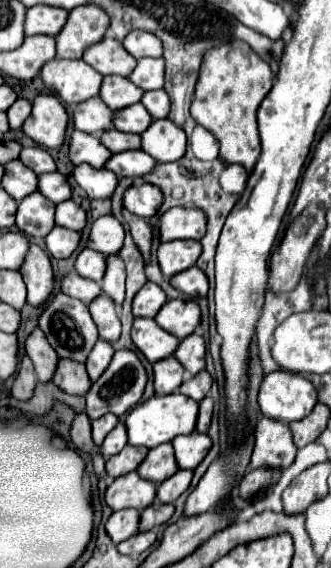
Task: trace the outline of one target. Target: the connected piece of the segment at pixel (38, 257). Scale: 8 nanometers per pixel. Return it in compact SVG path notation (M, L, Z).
M29 243L29 251L23 265L19 267L19 273L27 285L27 303L33 307L43 305L53 289L53 269L49 255L39 245Z

